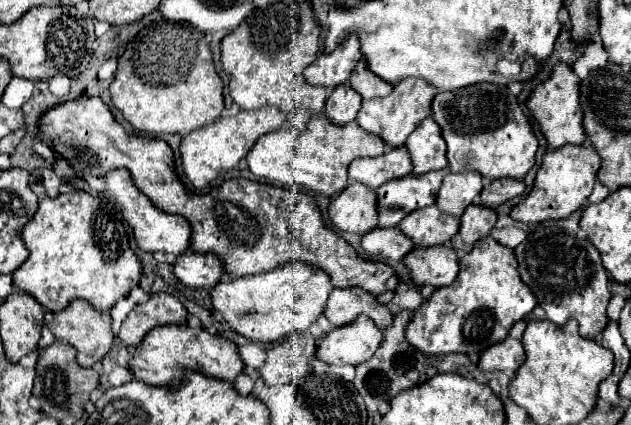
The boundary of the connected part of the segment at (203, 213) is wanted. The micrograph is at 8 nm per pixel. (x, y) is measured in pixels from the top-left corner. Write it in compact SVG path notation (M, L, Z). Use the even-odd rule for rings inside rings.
M78 98L72 102L64 102L60 106L54 106L48 110L40 120L40 140L48 144L56 156L64 158L76 172L90 172L98 178L102 178L108 170L114 168L126 168L132 174L132 180L140 192L144 192L156 208L168 212L168 214L180 214L190 222L190 248L194 252L212 252L214 256L220 256L224 260L224 272L230 278L240 278L248 274L260 274L276 268L282 262L288 260L302 260L308 262L320 270L324 270L332 284L336 288L346 286L360 286L370 294L382 294L386 290L386 280L394 274L394 270L388 264L364 260L358 256L358 252L336 232L324 226L320 210L316 206L316 200L300 190L286 190L278 186L268 186L260 182L252 182L246 178L234 178L226 180L222 186L214 188L214 194L188 194L184 184L178 180L174 170L174 152L172 148L160 140L160 138L148 138L148 136L134 136L128 134L116 120L110 108L100 98Z

